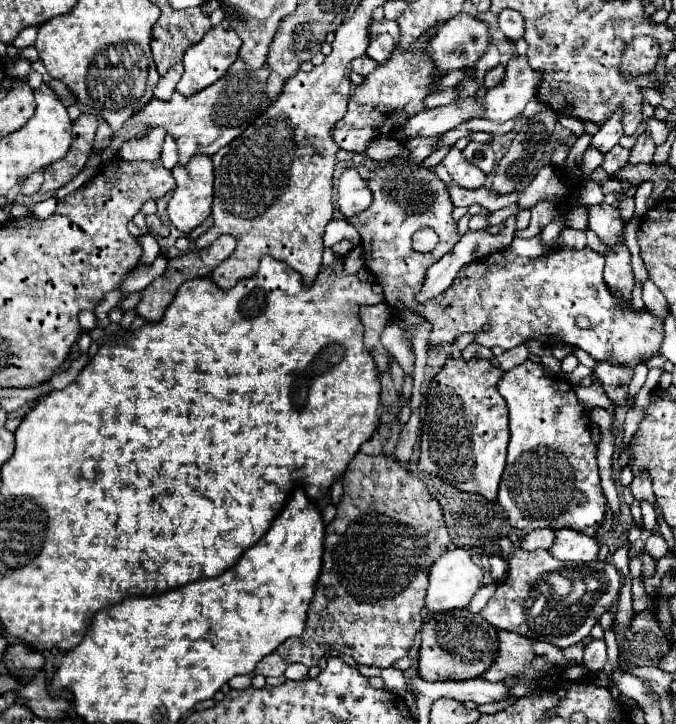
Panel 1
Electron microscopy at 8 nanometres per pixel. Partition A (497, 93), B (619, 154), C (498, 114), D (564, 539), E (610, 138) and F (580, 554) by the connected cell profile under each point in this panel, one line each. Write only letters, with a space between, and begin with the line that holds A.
A C
B
D F
E

